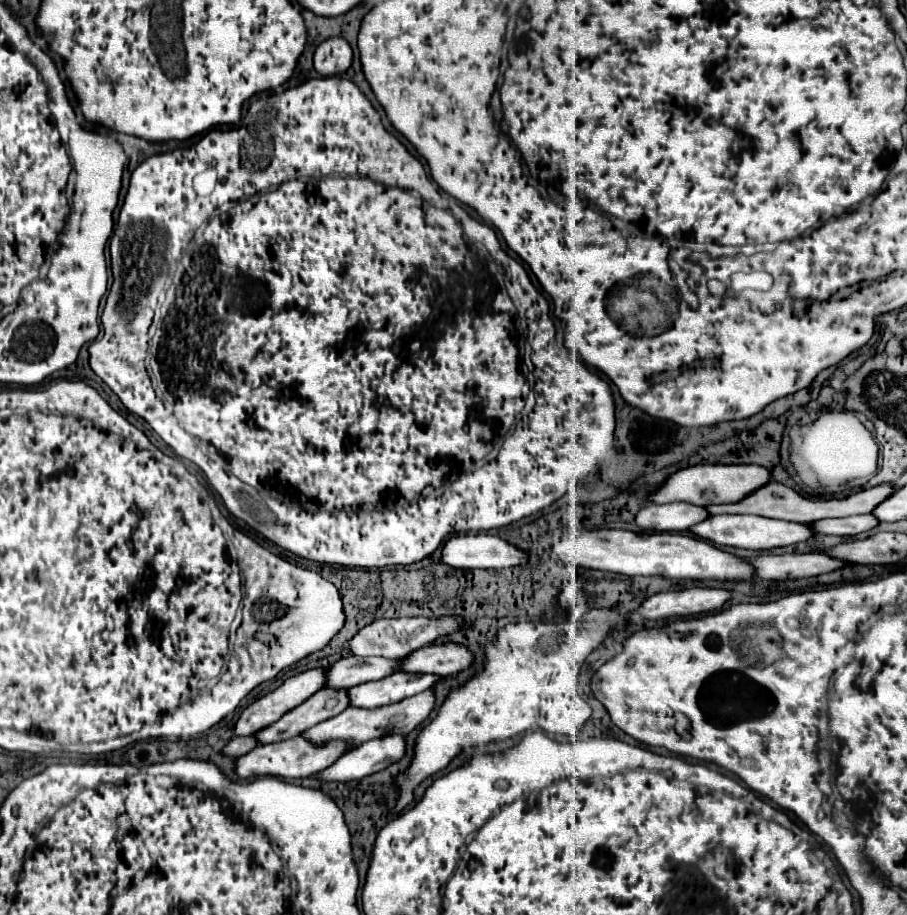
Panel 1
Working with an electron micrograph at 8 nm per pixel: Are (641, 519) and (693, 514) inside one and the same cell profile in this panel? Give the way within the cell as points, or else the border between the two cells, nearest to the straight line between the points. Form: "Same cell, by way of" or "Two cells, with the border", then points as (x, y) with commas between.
Same cell, by way of (667, 519)

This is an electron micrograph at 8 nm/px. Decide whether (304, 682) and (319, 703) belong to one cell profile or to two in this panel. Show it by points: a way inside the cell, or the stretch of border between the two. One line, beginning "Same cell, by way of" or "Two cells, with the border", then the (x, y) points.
Two cells, with the border (256, 735), (261, 729), (276, 723), (285, 713), (288, 713), (291, 709), (296, 709), (301, 703), (307, 701), (311, 695), (318, 693), (326, 686)

